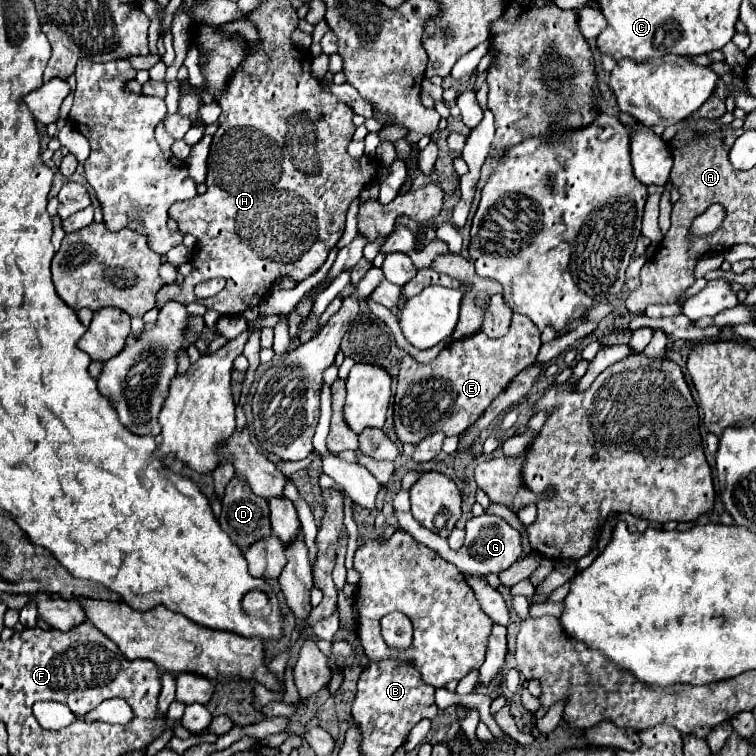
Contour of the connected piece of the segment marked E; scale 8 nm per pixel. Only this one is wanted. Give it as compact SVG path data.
M514 313L510 331L500 339L490 339L482 331L464 339L456 339L446 345L440 355L432 363L418 363L414 357L406 355L400 363L398 373L398 387L394 395L394 429L396 437L402 443L416 445L424 437L442 431L444 435L462 435L494 401L494 397L506 389L506 385L526 367L530 367L541 348L541 333L532 325L532 321L525 315Z

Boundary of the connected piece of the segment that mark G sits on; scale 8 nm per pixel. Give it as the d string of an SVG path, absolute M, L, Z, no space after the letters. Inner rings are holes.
M394 511L396 519L398 519L398 525L402 531L406 531L408 535L412 535L418 543L422 545L428 545L430 549L434 549L436 553L454 563L462 573L470 573L470 575L488 575L488 573L500 573L504 569L508 569L512 563L516 563L520 557L522 557L522 537L520 533L510 527L502 517L498 515L490 515L490 513L484 513L480 517L472 517L468 523L466 523L466 541L464 541L464 547L454 551L447 546L447 539L442 537L436 537L436 533L428 533L428 529L424 529L414 517L412 513L404 513L404 511Z

